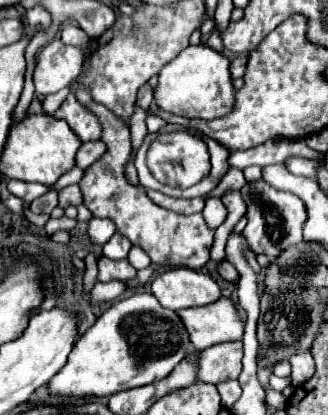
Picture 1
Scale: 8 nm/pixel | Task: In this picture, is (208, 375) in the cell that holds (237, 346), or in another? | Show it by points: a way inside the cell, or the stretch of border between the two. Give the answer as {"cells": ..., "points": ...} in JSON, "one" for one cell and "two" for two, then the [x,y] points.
{"cells":"one","points":[[222,359]]}

